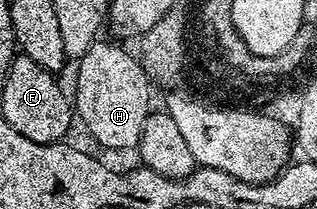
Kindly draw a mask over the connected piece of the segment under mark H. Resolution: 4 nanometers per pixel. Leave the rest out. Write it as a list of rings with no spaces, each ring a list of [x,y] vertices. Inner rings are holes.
[[[97,41],[78,60],[80,68],[76,71],[75,114],[92,134],[93,141],[112,151],[124,151],[127,147],[139,148],[142,125],[146,125],[146,117],[150,114],[150,80],[144,72],[143,62],[133,55],[123,51],[116,43]]]

